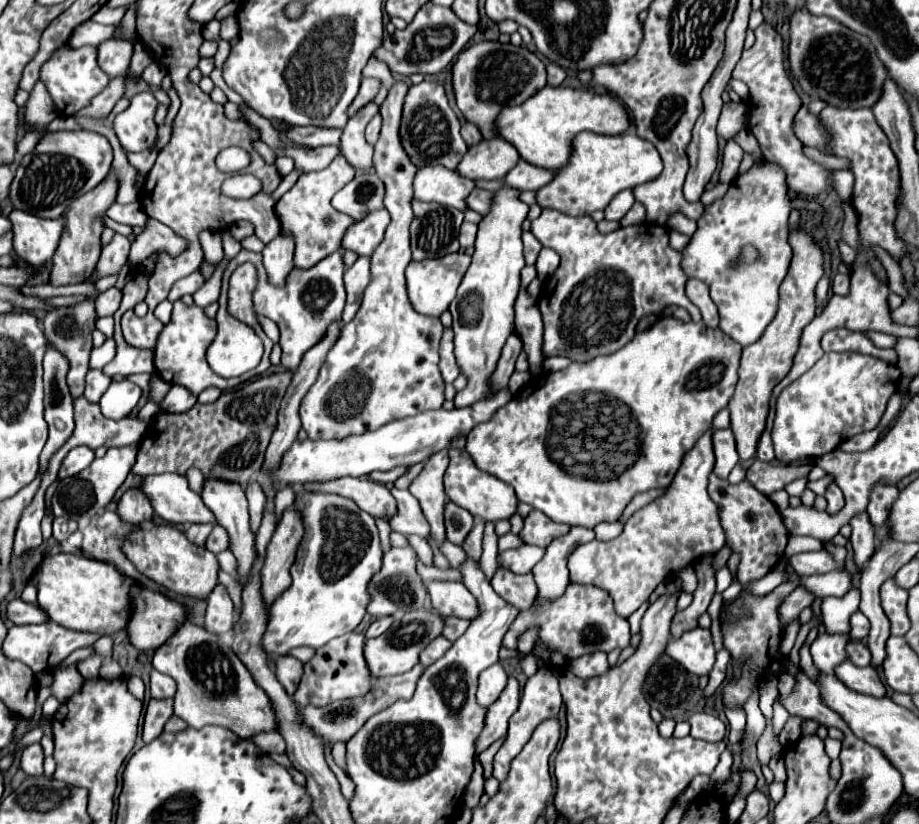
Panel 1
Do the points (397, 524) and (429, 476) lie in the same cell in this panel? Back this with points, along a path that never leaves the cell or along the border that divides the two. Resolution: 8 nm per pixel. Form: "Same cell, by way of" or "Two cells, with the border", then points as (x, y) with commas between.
Two cells, with the border (407, 487), (409, 492), (419, 501), (419, 506), (429, 521), (430, 541)

